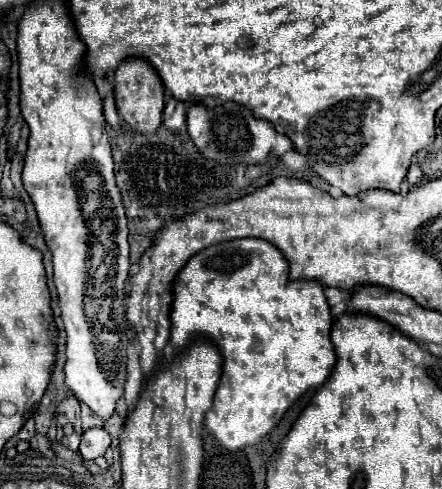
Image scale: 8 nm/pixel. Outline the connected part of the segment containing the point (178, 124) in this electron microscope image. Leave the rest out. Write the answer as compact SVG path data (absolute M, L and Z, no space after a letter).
M170 96L164 108L164 124L172 130L182 130L186 126L186 104Z

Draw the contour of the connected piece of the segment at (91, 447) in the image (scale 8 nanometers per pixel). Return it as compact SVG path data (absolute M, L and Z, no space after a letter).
M90 428L82 434L82 442L80 442L80 454L86 460L94 460L98 456L104 456L104 452L110 446L110 436L104 428Z

